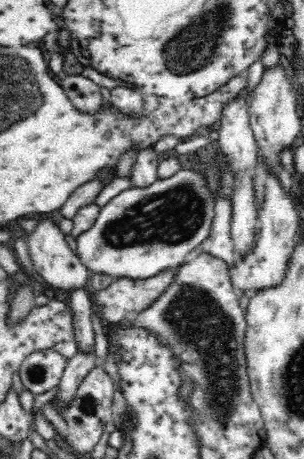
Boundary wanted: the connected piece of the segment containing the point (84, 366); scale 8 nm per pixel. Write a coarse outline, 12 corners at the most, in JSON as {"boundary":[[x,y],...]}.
{"boundary":[[94,352],[67,360],[49,402],[62,415],[96,365]]}

